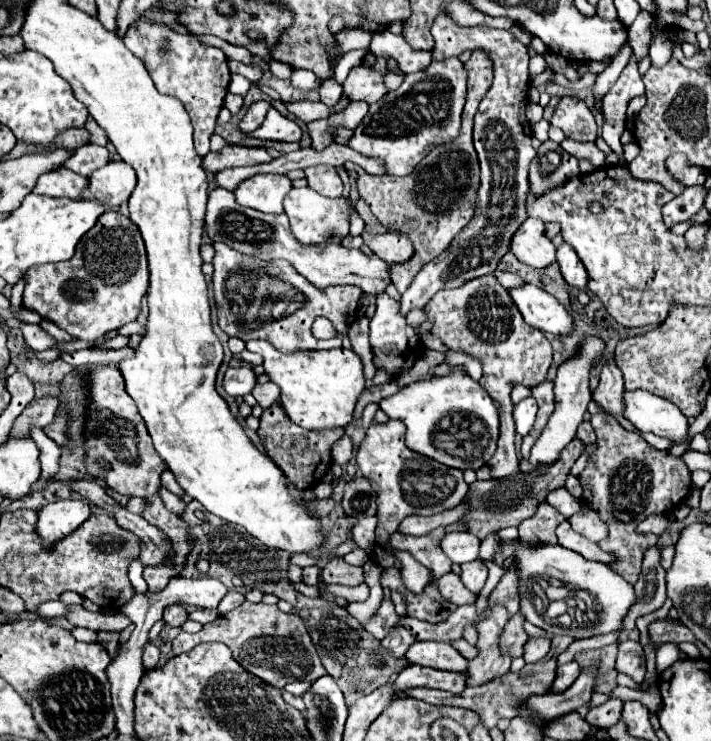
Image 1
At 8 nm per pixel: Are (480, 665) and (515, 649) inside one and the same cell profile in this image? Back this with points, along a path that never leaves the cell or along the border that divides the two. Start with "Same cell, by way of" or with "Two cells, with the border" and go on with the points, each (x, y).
Two cells, with the border (512, 617), (509, 620), (509, 623), (505, 626), (504, 632), (501, 634), (500, 647), (503, 649), (504, 653), (509, 653), (514, 659)

